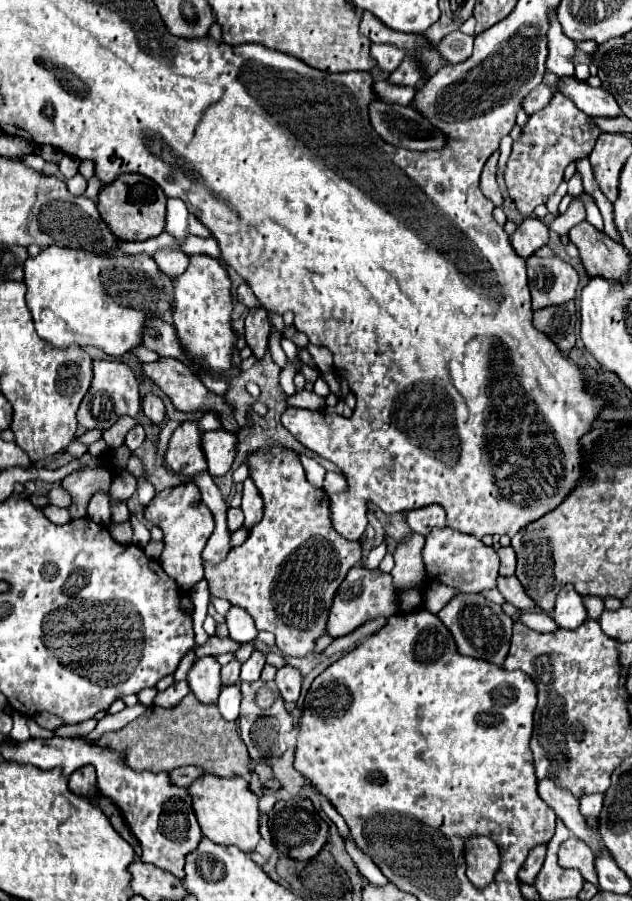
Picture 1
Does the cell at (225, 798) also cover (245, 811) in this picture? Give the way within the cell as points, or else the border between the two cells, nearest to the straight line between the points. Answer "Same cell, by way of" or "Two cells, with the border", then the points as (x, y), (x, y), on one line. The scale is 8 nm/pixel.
Same cell, by way of (232, 810)

